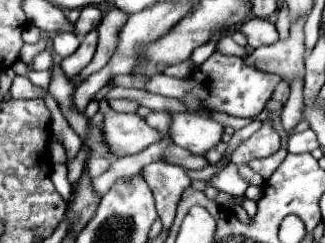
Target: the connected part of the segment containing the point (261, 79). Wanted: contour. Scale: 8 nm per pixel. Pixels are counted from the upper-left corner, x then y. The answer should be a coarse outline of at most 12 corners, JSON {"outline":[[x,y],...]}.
{"outline":[[213,53],[191,77],[137,77],[181,99],[173,143],[205,155],[223,135],[211,113],[257,117],[279,75]]}

